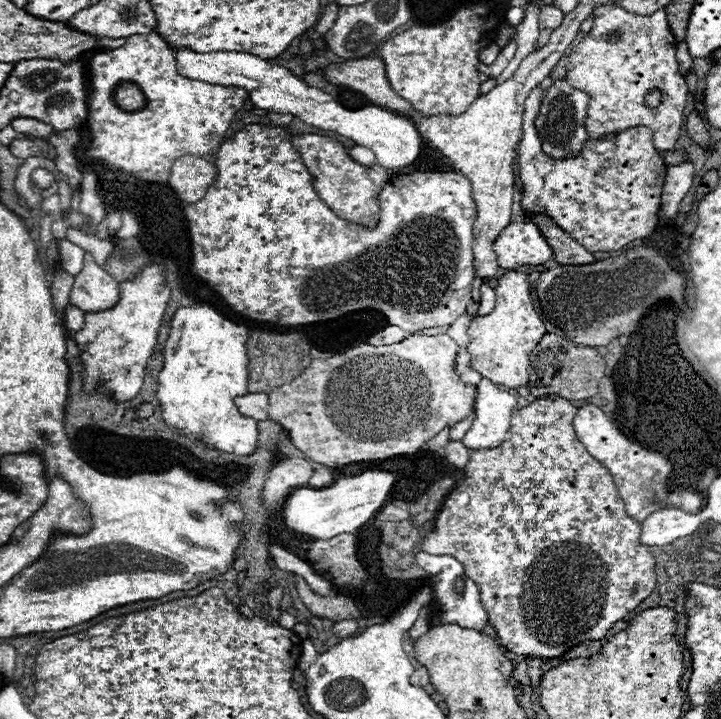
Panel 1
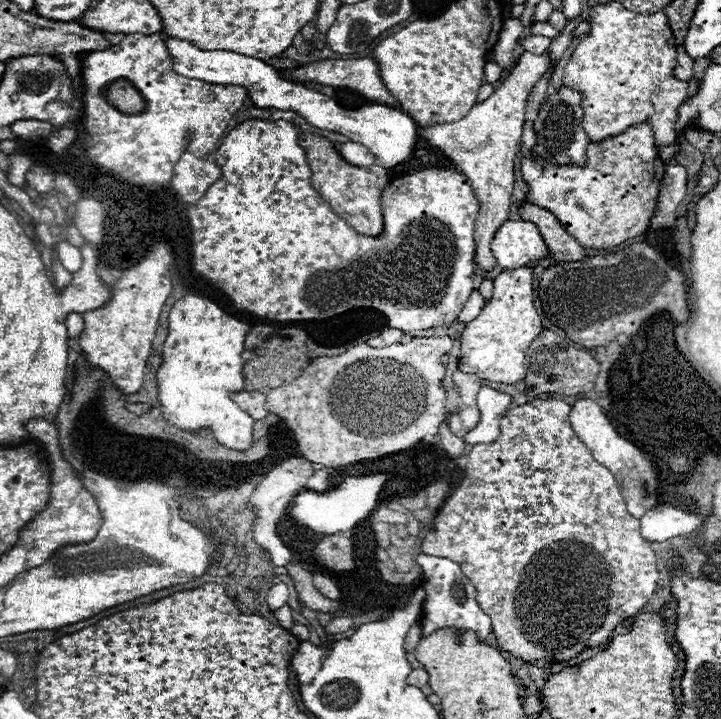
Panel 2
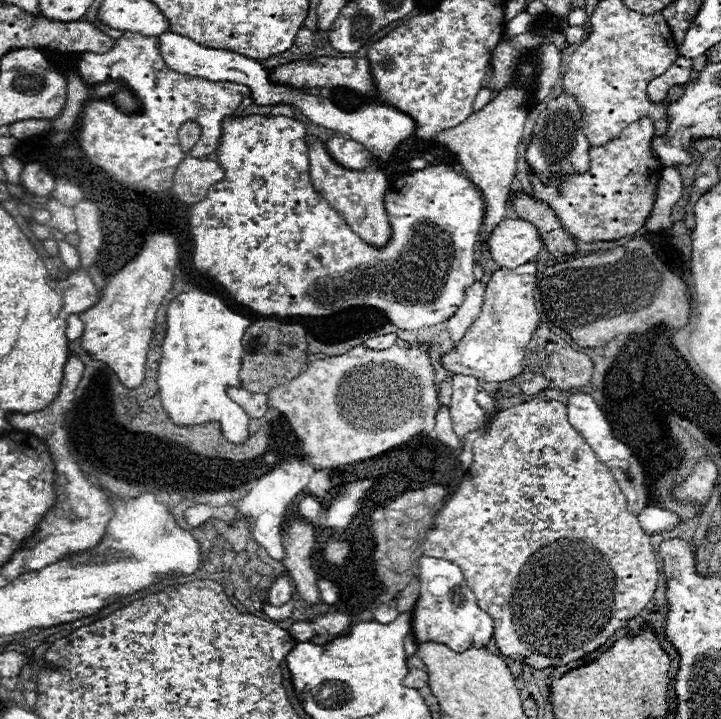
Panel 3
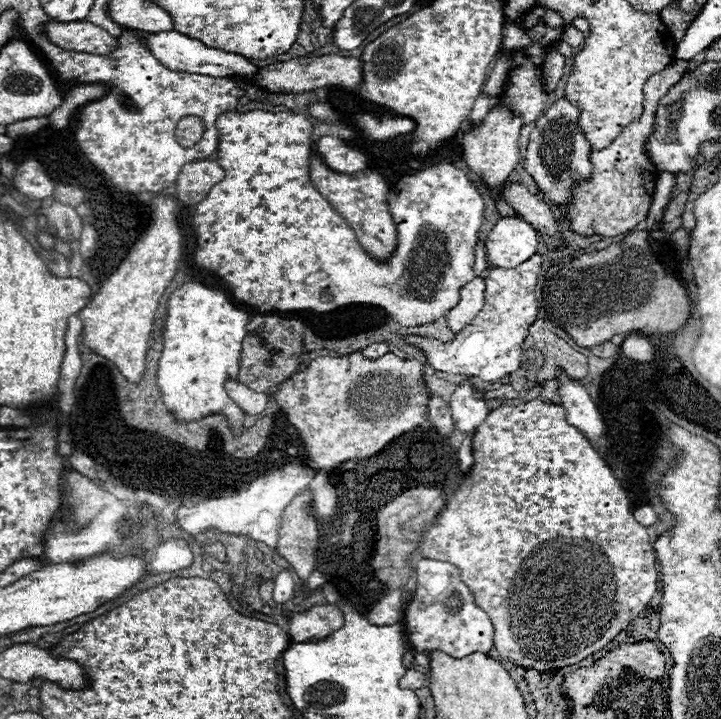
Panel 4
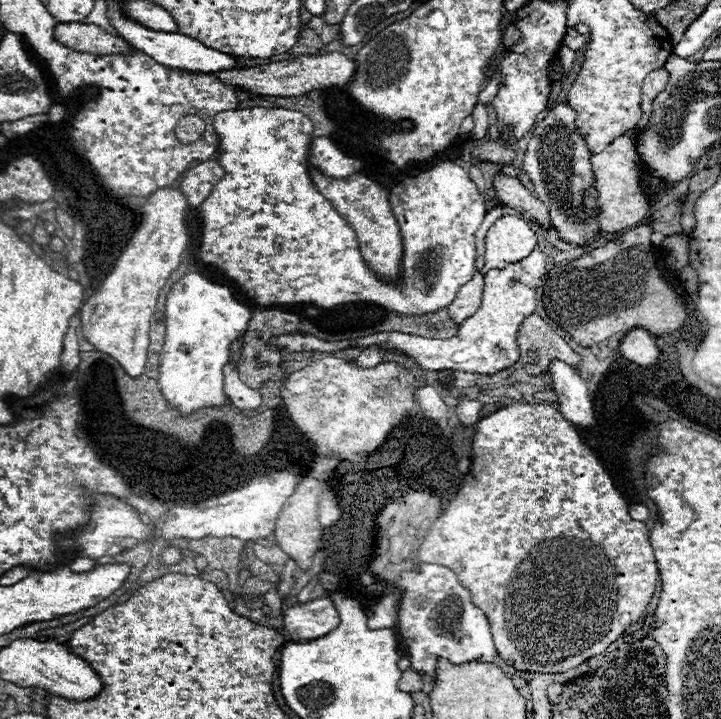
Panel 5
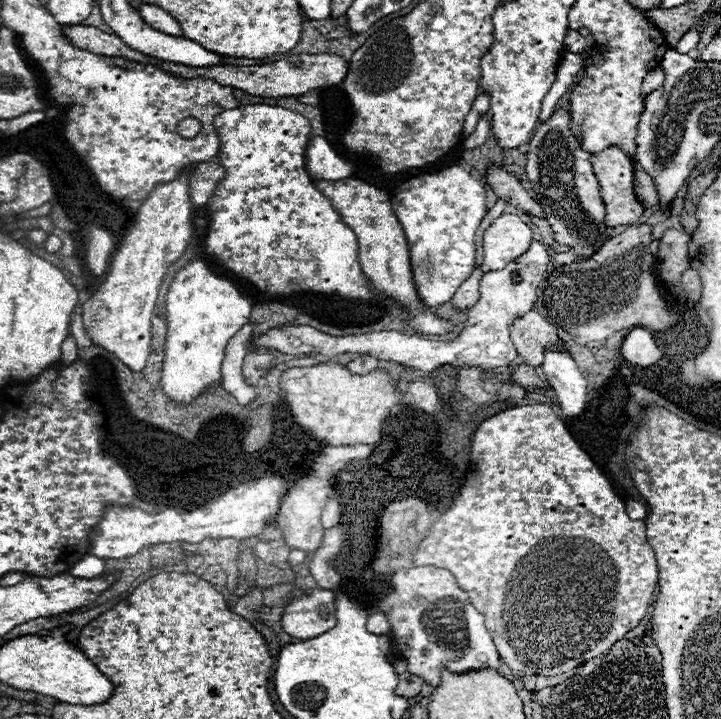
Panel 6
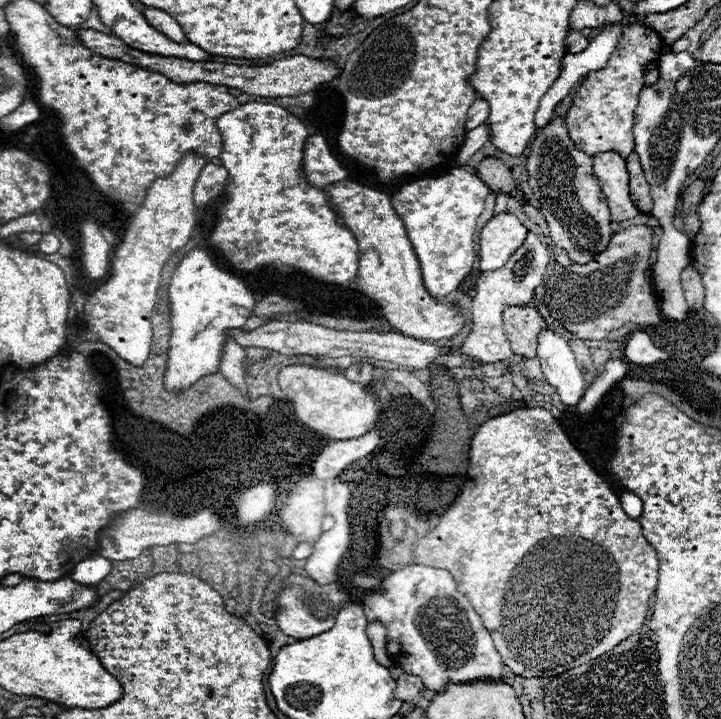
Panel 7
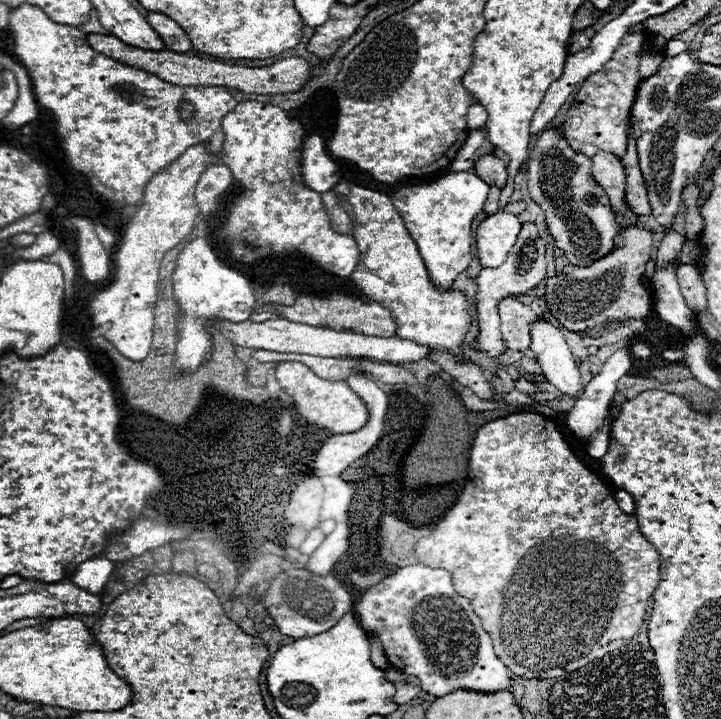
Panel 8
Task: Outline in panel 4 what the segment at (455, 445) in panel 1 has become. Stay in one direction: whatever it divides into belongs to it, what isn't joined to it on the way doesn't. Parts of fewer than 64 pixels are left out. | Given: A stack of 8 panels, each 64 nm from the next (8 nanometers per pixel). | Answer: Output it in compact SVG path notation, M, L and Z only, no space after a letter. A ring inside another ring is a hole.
M430 392L426 406L428 406L428 418L430 418L430 422L434 424L434 428L436 428L442 436L450 436L452 426L454 426L452 414L450 414L450 406L448 406L440 396L436 396L434 392Z

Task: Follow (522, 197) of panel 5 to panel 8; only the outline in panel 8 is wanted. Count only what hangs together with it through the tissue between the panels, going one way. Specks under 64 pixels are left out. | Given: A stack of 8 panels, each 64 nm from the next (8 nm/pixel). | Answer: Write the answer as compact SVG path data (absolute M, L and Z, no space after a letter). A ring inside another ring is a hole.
M484 154L476 160L474 164L474 172L484 178L484 182L488 182L490 186L504 186L508 172L506 172L506 162L502 162L500 158L496 158L494 154Z

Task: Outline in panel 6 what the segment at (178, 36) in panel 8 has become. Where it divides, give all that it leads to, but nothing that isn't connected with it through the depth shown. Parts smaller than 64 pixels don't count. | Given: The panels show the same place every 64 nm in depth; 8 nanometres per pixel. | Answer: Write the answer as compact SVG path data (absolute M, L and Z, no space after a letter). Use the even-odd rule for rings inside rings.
M142 4L138 10L140 10L140 16L144 18L144 22L148 22L148 26L152 26L154 30L164 30L164 34L172 34L172 36L182 34L180 24L166 10L152 6L152 4Z

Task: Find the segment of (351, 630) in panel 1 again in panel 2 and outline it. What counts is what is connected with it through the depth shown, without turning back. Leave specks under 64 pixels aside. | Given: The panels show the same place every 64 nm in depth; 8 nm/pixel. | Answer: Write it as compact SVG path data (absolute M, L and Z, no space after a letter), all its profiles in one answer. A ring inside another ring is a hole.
M334 616L326 626L324 626L324 630L326 630L326 634L344 634L344 632L350 632L352 630L352 618L348 618L348 616Z

